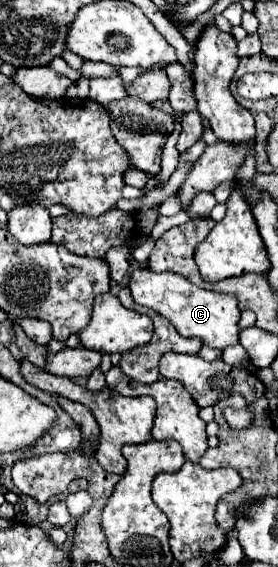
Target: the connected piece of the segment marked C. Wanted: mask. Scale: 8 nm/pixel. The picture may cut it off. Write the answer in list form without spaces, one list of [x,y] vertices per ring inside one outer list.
[[[138,267],[130,275],[130,291],[138,305],[150,307],[162,317],[166,317],[182,337],[200,337],[204,345],[214,349],[226,349],[238,343],[238,299],[200,289],[192,285],[186,277],[178,273],[154,273],[148,267]]]

